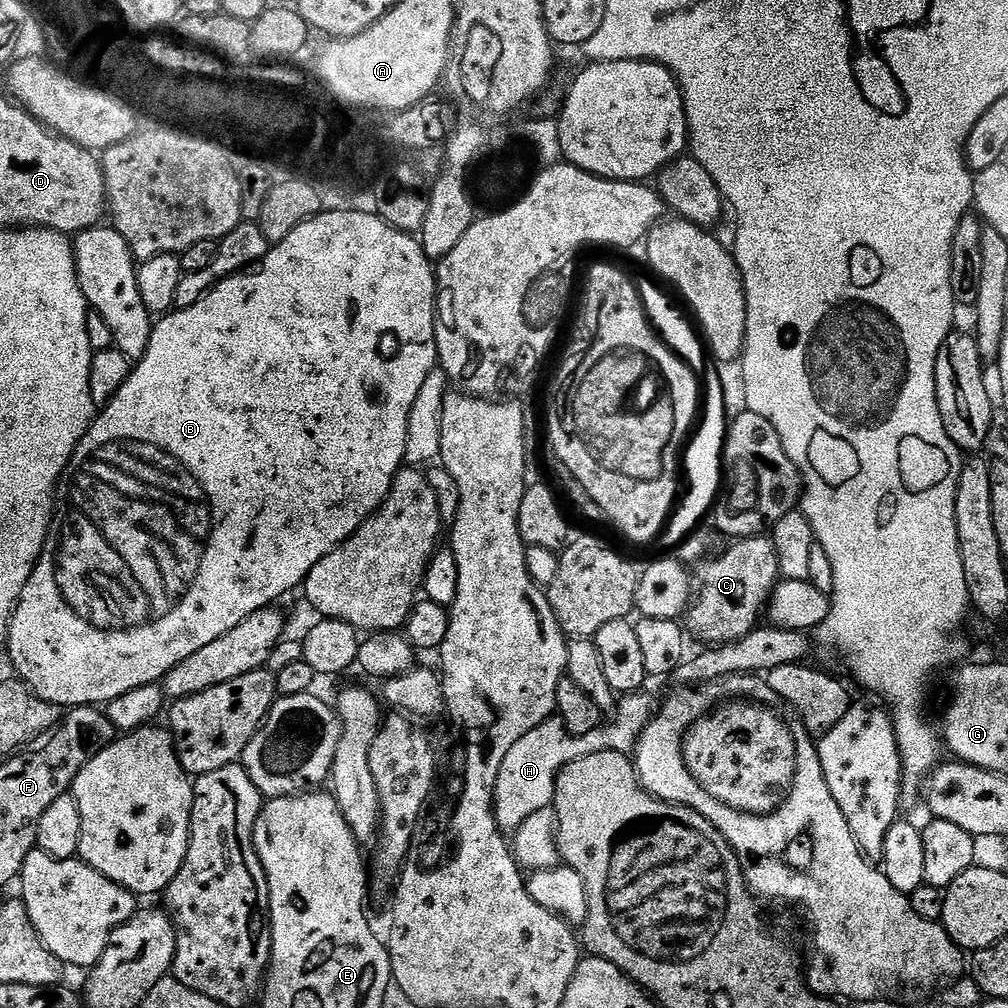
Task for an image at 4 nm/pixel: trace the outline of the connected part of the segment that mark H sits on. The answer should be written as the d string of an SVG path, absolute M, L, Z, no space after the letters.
M629 692L617 699L611 719L603 721L590 734L576 736L565 729L559 715L553 714L546 722L540 723L530 732L518 738L502 760L495 779L495 810L496 824L501 831L513 833L522 822L534 814L534 810L546 809L553 805L556 795L556 778L558 772L571 761L588 757L590 754L616 752L624 755L633 753L636 744L646 726L653 719L658 707L658 698L648 692Z

